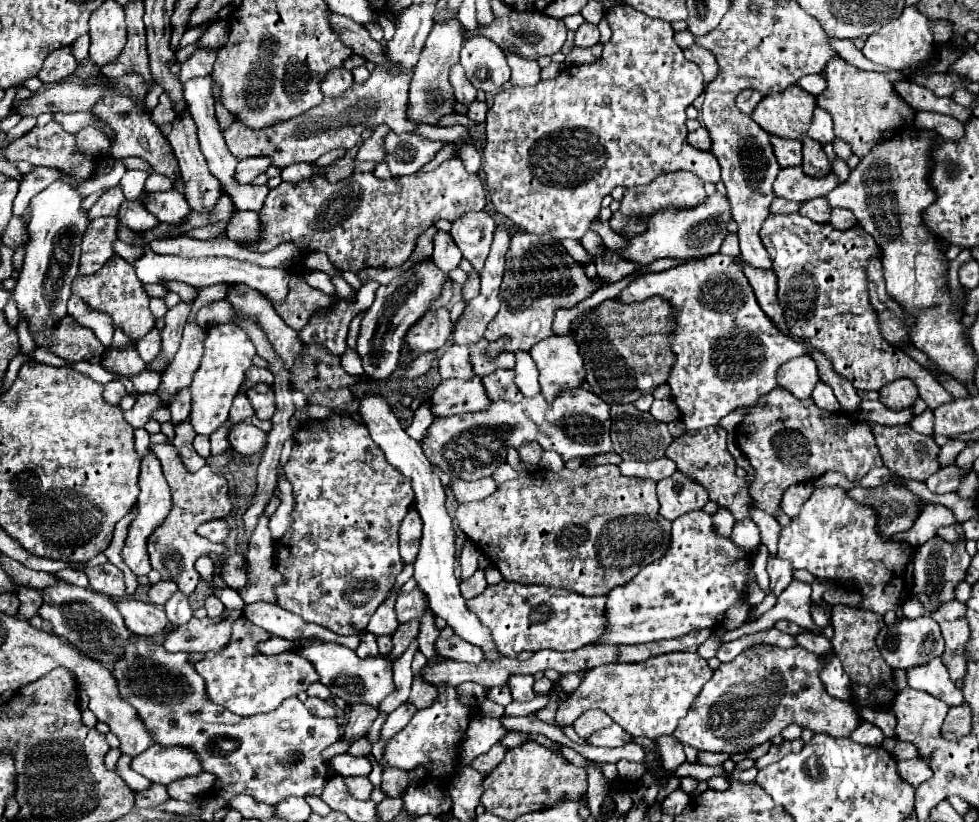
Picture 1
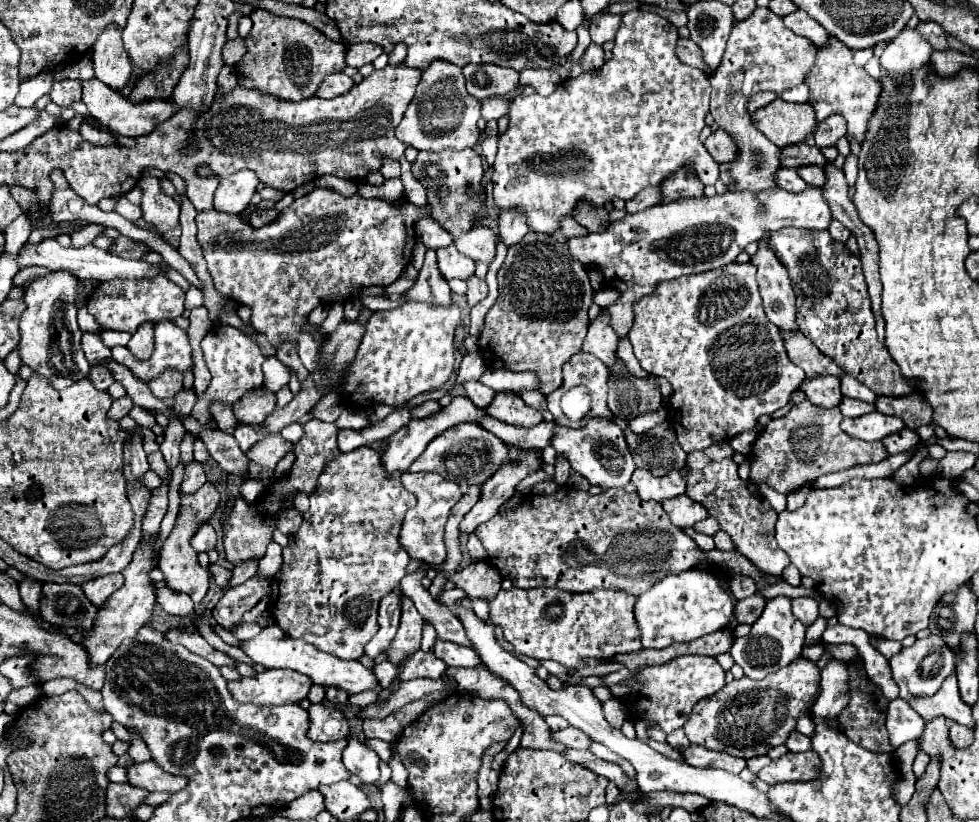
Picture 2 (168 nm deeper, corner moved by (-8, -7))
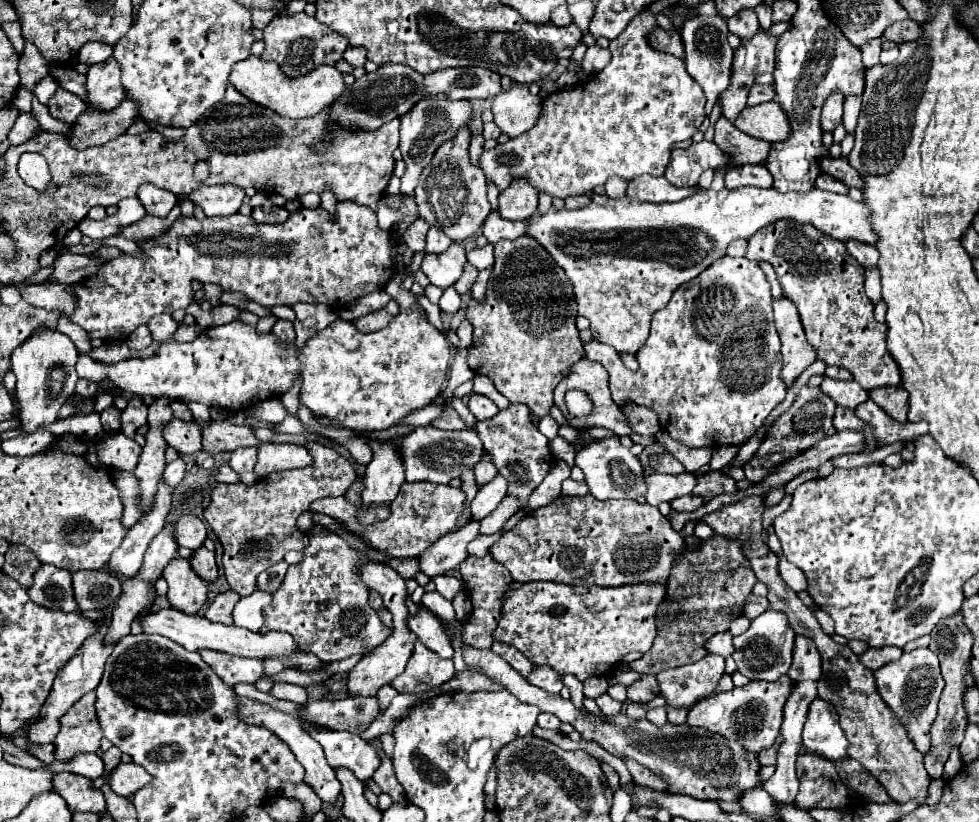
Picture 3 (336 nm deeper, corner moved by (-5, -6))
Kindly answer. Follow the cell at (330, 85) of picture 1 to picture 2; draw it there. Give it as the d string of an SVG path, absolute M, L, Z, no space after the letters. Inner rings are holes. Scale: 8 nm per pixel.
M344 72L330 74L330 76L326 76L326 78L322 80L322 84L318 86L316 96L318 96L318 98L336 98L336 96L346 94L352 86L354 86L352 78L346 76Z

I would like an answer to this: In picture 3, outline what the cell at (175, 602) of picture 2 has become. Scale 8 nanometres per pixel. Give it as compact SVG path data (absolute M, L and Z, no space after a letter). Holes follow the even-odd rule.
M133 397L121 413L121 433L133 439L137 435L137 429L145 423L147 423L147 405L139 397Z

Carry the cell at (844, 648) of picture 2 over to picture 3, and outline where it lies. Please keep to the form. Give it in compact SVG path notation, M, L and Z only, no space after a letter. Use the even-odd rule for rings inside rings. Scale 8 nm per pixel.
M869 647L865 653L859 655L859 661L861 661L865 667L869 667L869 669L875 671L875 669L879 669L879 667L883 667L883 665L899 659L901 653L903 653L901 647L881 647L881 649Z

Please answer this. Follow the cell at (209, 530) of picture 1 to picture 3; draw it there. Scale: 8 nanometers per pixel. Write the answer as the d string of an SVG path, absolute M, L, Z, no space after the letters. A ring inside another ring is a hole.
M183 515L175 523L175 541L179 547L189 547L189 549L199 549L207 537L205 523L193 515Z

